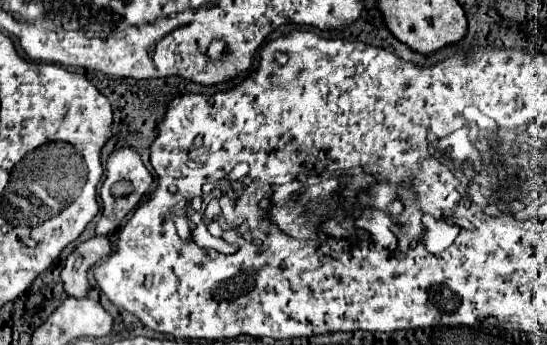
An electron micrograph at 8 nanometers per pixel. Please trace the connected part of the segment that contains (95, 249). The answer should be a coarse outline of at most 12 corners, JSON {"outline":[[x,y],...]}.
{"outline":[[107,237],[81,243],[61,281],[71,297],[87,295],[87,271],[111,253]]}

